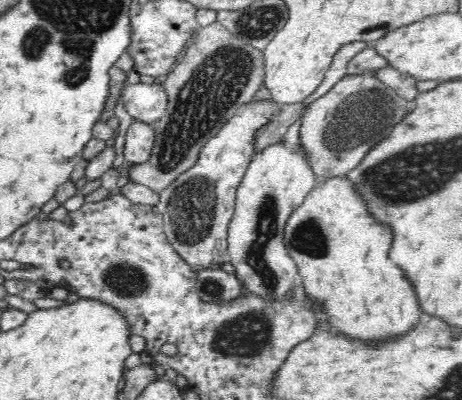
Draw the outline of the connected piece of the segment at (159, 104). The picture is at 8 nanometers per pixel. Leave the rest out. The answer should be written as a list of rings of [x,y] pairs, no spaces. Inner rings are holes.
[[[133,82],[122,92],[122,99],[127,113],[149,126],[160,120],[167,110],[166,92],[159,83]]]

